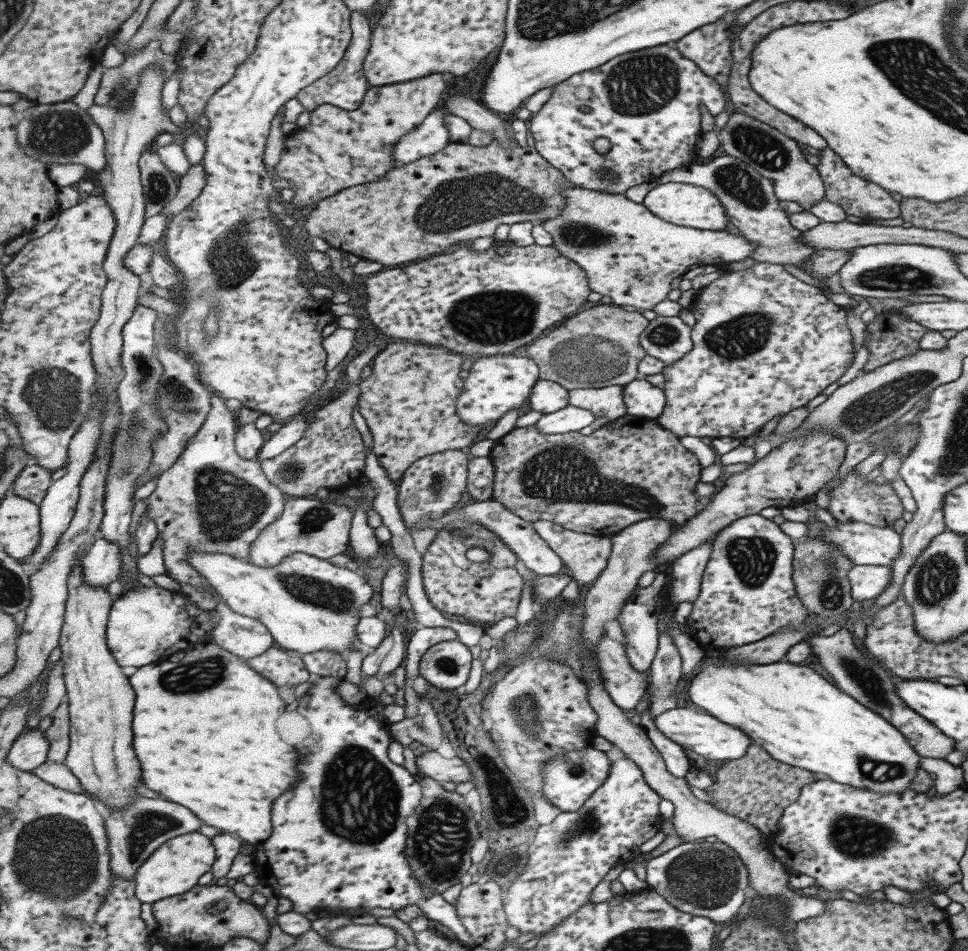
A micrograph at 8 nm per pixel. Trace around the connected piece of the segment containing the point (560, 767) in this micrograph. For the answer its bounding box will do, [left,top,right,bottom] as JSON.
[540,746,610,812]

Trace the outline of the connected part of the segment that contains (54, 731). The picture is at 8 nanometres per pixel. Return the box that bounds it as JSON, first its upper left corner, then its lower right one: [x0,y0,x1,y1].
[46,697,70,764]

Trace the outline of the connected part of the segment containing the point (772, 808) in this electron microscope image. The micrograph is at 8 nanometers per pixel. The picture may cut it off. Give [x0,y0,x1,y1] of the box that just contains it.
[704,743,816,838]

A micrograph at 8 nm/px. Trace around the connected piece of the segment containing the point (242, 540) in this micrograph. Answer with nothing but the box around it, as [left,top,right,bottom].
[143,392,286,599]

